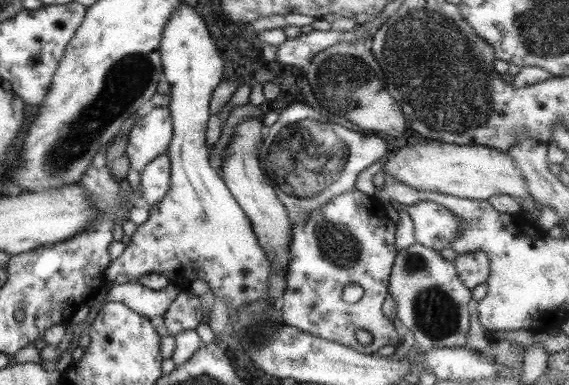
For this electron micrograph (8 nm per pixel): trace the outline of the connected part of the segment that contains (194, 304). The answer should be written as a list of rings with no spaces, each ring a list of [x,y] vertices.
[[[187,288],[168,307],[164,323],[168,334],[176,336],[184,330],[194,330],[203,321],[203,308],[199,297],[195,296]]]

